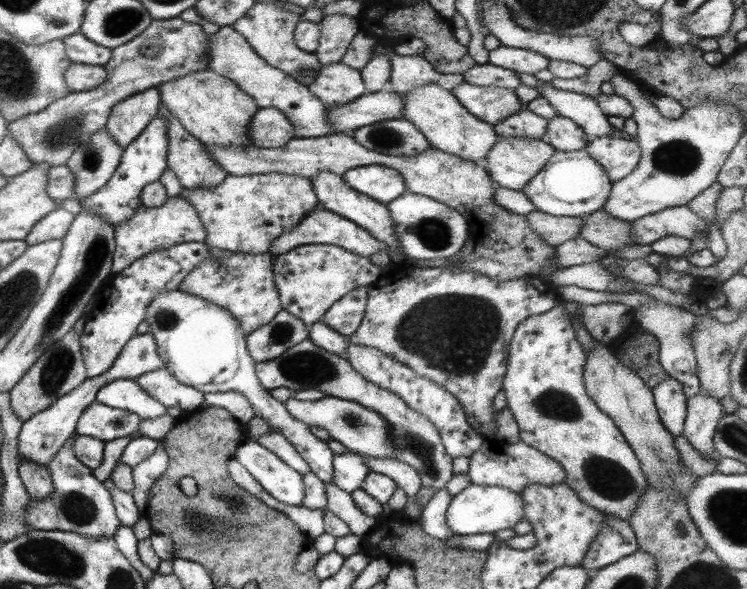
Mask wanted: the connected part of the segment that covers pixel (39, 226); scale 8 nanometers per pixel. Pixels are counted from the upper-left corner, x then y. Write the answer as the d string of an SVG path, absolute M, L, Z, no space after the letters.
M58 206L33 226L33 229L25 236L26 246L43 243L47 240L63 239L73 218L73 215Z

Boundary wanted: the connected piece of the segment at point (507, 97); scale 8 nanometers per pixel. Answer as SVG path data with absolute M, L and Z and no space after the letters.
M455 79L450 92L471 116L490 125L524 108L515 92L499 87L480 87Z

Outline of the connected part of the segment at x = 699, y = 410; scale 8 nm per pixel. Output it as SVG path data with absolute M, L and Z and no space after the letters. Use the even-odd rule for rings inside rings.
M701 388L695 396L686 399L686 417L682 436L687 443L707 456L716 460L719 456L712 444L713 436L719 419L723 415L719 398L707 396Z

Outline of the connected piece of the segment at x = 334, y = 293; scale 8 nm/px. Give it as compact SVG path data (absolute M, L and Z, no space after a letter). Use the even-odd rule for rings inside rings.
M304 244L281 253L272 260L273 283L281 308L307 326L320 320L337 300L355 288L374 284L393 263L377 268L368 257L357 256L344 248L326 244Z

